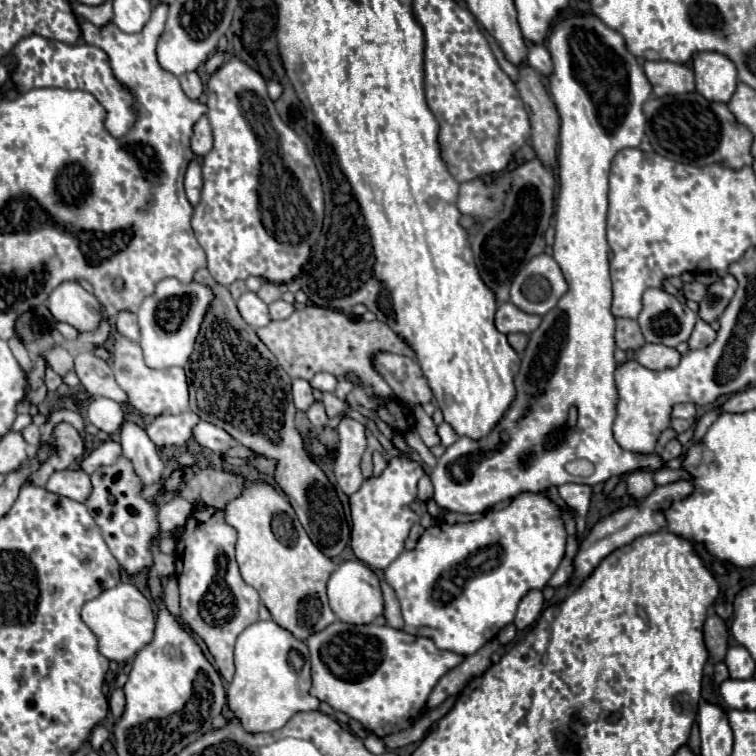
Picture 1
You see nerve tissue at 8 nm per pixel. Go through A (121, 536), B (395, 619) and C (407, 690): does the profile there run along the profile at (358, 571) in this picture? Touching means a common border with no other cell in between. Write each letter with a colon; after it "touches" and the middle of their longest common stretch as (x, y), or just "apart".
A: apart
B: touches (383, 598)
C: touches (357, 624)

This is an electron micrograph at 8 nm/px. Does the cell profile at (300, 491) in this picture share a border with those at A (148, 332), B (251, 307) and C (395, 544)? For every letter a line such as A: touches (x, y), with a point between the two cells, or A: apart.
A: touches (202, 317)
B: touches (242, 317)
C: touches (349, 537)

